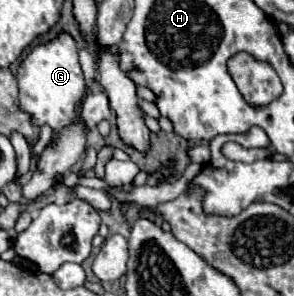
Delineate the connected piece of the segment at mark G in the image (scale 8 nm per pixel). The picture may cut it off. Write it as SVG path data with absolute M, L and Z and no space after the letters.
M61 31L55 39L35 45L21 61L17 69L17 81L21 109L29 111L39 127L47 123L57 131L61 123L71 123L73 115L77 115L77 103L85 97L85 77L79 65L77 41L67 31Z

